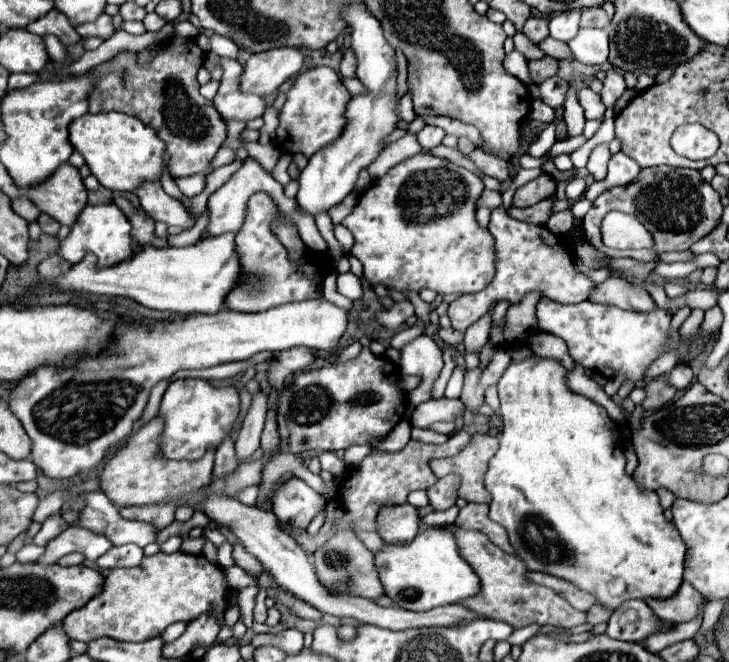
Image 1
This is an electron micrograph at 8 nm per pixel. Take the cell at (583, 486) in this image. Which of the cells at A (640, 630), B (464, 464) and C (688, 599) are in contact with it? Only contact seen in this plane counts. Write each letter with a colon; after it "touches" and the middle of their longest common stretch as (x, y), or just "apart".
A: touches (628, 599)
B: touches (488, 467)
C: touches (665, 597)

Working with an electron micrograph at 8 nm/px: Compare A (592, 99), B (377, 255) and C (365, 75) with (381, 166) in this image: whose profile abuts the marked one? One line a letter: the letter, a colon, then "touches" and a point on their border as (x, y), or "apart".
A: apart
B: touches (398, 163)
C: touches (376, 157)

